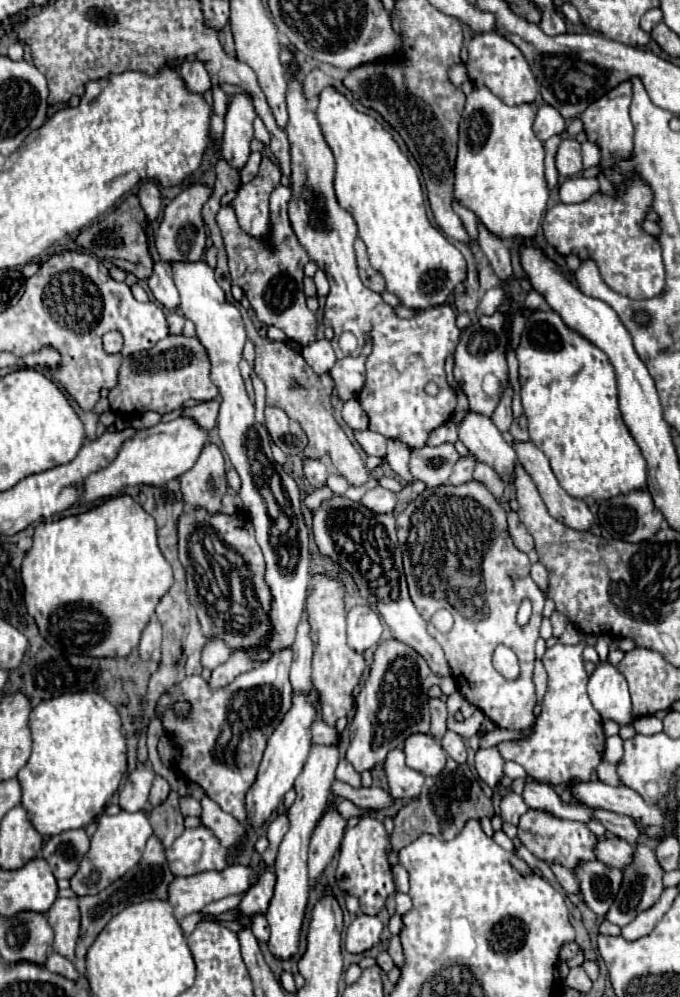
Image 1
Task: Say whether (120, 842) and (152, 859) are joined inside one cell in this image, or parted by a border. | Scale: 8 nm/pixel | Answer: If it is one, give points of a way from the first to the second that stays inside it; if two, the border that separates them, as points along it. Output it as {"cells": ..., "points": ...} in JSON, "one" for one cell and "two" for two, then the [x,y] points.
{"cells":"two","points":[[79,898],[100,893],[100,891],[109,887],[114,881],[123,877],[129,870],[132,870],[142,859],[146,843],[154,834]]}

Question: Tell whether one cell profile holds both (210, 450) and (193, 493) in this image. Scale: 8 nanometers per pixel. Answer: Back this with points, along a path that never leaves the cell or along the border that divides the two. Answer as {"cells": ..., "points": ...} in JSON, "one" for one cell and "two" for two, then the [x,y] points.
{"cells":"one","points":[[202,472]]}

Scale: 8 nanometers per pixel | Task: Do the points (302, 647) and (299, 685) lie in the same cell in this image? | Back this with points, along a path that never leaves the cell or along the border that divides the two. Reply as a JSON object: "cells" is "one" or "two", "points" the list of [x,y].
{"cells":"one","points":[[301,666]]}

